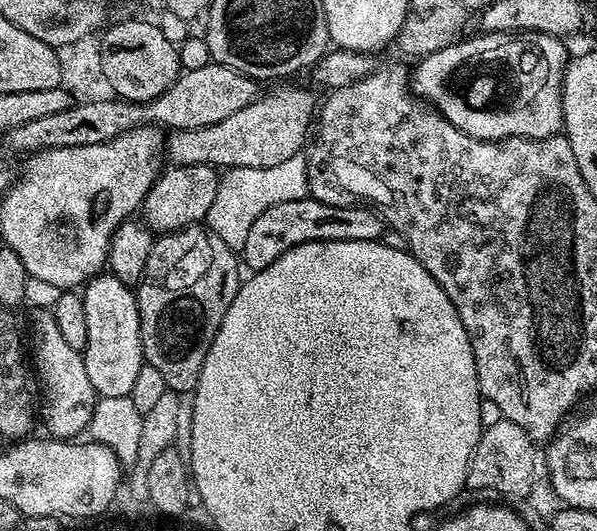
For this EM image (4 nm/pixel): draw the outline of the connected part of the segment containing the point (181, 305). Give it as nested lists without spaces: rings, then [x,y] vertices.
[[[205,225],[181,227],[179,231],[167,231],[155,238],[154,247],[150,251],[148,261],[144,265],[142,282],[136,288],[138,312],[140,313],[140,333],[142,334],[142,358],[145,362],[152,365],[152,369],[156,369],[164,376],[167,388],[171,392],[183,393],[182,391],[186,391],[186,393],[190,393],[193,392],[194,386],[198,384],[200,369],[204,365],[204,357],[208,357],[208,349],[220,329],[220,321],[224,321],[224,313],[228,313],[228,305],[232,305],[232,301],[238,292],[240,286],[238,267],[240,268],[240,259],[236,252],[228,249],[228,245],[224,245],[224,241],[220,241],[220,237],[216,237],[216,233],[212,233],[210,228]]]

